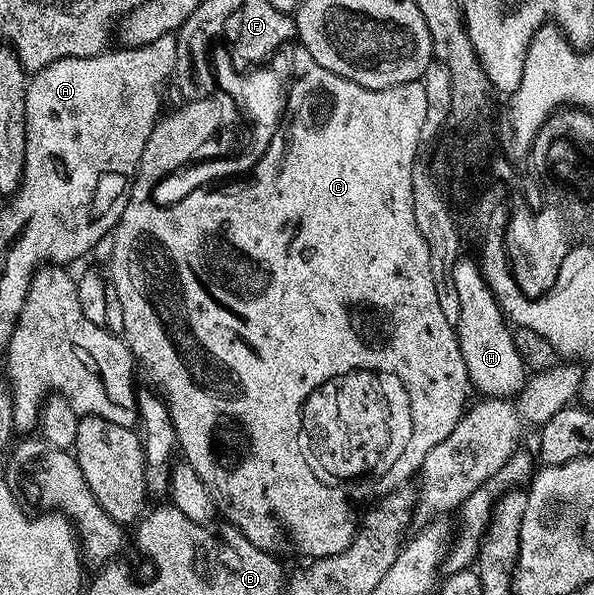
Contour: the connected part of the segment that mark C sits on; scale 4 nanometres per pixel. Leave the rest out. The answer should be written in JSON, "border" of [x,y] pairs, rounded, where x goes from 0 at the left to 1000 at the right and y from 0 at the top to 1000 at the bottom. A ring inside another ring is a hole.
{"border":[[[503,77],[503,79],[498,79],[498,87],[497,87],[497,89],[493,89],[493,91],[492,91],[492,94],[490,94],[490,101],[492,101],[492,104],[493,104],[493,106],[497,106],[497,121],[498,121],[498,124],[500,124],[500,126],[503,126],[503,136],[500,136],[500,138],[498,138],[498,141],[497,141],[497,143],[493,143],[493,145],[492,145],[492,143],[488,143],[488,148],[487,148],[487,153],[485,153],[485,156],[483,156],[483,173],[481,173],[481,176],[480,176],[480,187],[478,187],[478,192],[476,192],[476,200],[475,200],[475,202],[471,202],[471,203],[470,203],[470,215],[468,215],[468,217],[466,217],[466,218],[465,218],[465,220],[463,220],[463,224],[461,224],[461,225],[460,225],[460,232],[458,232],[458,234],[456,234],[456,237],[455,237],[455,239],[453,239],[453,245],[451,245],[451,247],[449,247],[449,250],[448,250],[448,252],[446,252],[446,259],[444,259],[444,261],[443,261],[443,264],[441,264],[441,266],[438,266],[438,267],[436,267],[436,269],[434,269],[434,272],[433,272],[433,274],[429,274],[429,281],[428,281],[428,282],[424,282],[424,284],[423,284],[423,287],[421,287],[421,289],[418,289],[418,291],[414,291],[414,294],[411,294],[411,296],[409,296],[409,297],[407,297],[407,299],[389,299],[389,301],[384,301],[384,303],[382,303],[382,304],[380,304],[380,306],[369,306],[369,308],[364,308],[364,313],[362,313],[362,318],[359,318],[359,319],[357,319],[357,321],[355,321],[355,323],[335,323],[335,321],[333,321],[333,319],[325,319],[325,326],[322,326],[322,336],[315,336],[315,334],[311,334],[311,333],[305,333],[305,339],[298,339],[298,341],[296,341],[296,343],[263,343],[263,341],[261,341],[261,338],[259,338],[259,336],[256,336],[256,333],[254,333],[254,318],[256,318],[256,316],[259,316],[259,314],[261,314],[261,308],[263,308],[263,306],[264,306],[264,304],[266,304],[266,303],[269,303],[269,301],[271,301],[271,299],[278,299],[278,297],[279,297],[279,296],[281,296],[281,294],[285,294],[285,292],[286,292],[286,289],[296,289],[296,287],[298,287],[298,286],[300,286],[300,284],[301,284],[301,282],[313,282],[313,281],[315,281],[315,277],[316,277],[316,276],[325,276],[325,274],[330,274],[330,272],[340,272],[340,271],[343,271],[343,269],[359,269],[359,267],[364,267],[364,266],[375,266],[375,264],[380,264],[380,262],[382,262],[382,261],[384,261],[384,255],[382,255],[382,247],[386,247],[386,245],[387,245],[387,242],[389,242],[389,240],[392,240],[392,239],[394,239],[394,235],[396,235],[396,213],[399,213],[399,212],[401,212],[401,208],[402,208],[402,202],[404,202],[404,208],[406,208],[406,190],[404,190],[404,187],[402,187],[402,180],[401,180],[401,178],[399,178],[399,176],[396,176],[396,173],[394,173],[394,171],[392,171],[392,165],[386,165],[386,158],[379,158],[379,156],[377,156],[377,155],[372,155],[372,153],[367,153],[367,151],[362,151],[362,153],[357,153],[357,155],[359,155],[359,158],[355,158],[355,156],[354,156],[354,158],[342,158],[342,160],[337,160],[337,161],[335,161],[335,163],[337,163],[337,166],[338,166],[338,170],[342,170],[342,175],[348,175],[348,202],[322,202],[322,195],[315,195],[315,176],[313,176],[313,173],[311,173],[311,171],[308,171],[308,173],[303,173],[303,175],[301,175],[301,176],[300,176],[300,180],[296,180],[296,182],[295,182],[295,188],[288,188],[288,190],[285,190],[285,192],[283,192],[283,195],[281,195],[281,190],[279,190],[279,193],[276,193],[276,195],[274,195],[274,197],[273,197],[273,198],[271,198],[271,200],[269,200],[269,202],[268,202],[268,203],[266,203],[266,205],[263,205],[263,208],[261,208],[261,210],[259,210],[259,212],[258,212],[258,225],[251,225],[251,239],[244,239],[244,259],[237,259],[237,272],[236,272],[236,274],[234,274],[234,284],[232,284],[232,286],[229,286],[229,289],[227,289],[227,299],[226,299],[226,303],[222,303],[222,306],[221,306],[221,321],[219,321],[219,324],[217,324],[217,328],[215,328],[215,331],[214,331],[214,345],[212,345],[212,346],[210,346],[210,353],[209,353],[209,355],[207,355],[207,358],[205,358],[205,360],[204,360],[204,366],[202,366],[202,368],[200,368],[200,375],[199,375],[199,376],[195,376],[195,378],[194,378],[194,382],[192,382],[192,385],[190,385],[190,395],[189,395],[189,397],[187,397],[187,398],[185,398],[185,403],[184,403],[184,412],[185,412],[185,410],[187,410],[187,464],[185,464],[185,457],[184,457],[184,477],[185,477],[185,482],[187,482],[187,484],[189,484],[189,486],[190,486],[190,497],[192,497],[192,503],[195,503],[195,504],[200,504],[200,506],[202,506],[202,508],[204,508],[204,514],[205,514],[205,516],[207,516],[207,556],[205,556],[205,560],[204,560],[204,563],[205,563],[205,566],[207,566],[207,570],[209,570],[209,571],[212,571],[212,573],[214,573],[214,583],[215,583],[215,585],[219,585],[219,588],[221,588],[221,597],[222,597],[222,598],[226,598],[226,600],[227,600],[227,603],[229,603],[229,607],[232,607],[232,610],[234,610],[234,612],[236,612],[236,613],[239,613],[239,617],[241,617],[241,612],[242,612],[242,615],[244,615],[244,617],[247,617],[247,618],[249,618],[249,622],[251,622],[251,624],[254,624],[254,632],[256,632],[256,635],[258,635],[258,637],[261,637],[261,639],[263,639],[263,642],[264,642],[264,644],[268,644],[268,645],[269,645],[269,649],[271,649],[271,650],[274,650],[274,655],[273,655],[273,654],[271,654],[271,659],[273,659],[273,664],[274,664],[274,666],[276,666],[276,667],[278,667],[278,674],[279,674],[279,681],[281,681],[281,687],[283,687],[283,691],[285,691],[285,692],[286,692],[286,694],[288,694],[288,703],[290,703],[290,709],[291,709],[291,716],[293,716],[293,718],[295,718],[295,728],[296,728],[296,729],[298,729],[298,736],[300,736],[300,738],[301,738],[301,743],[300,743],[300,748],[298,748],[298,753],[300,753],[300,758],[301,758],[301,760],[303,760],[303,761],[305,761],[305,766],[306,766],[306,760],[308,760],[308,766],[306,766],[306,771],[308,771],[308,773],[310,773],[310,775],[313,775],[313,778],[316,778],[316,780],[322,780],[322,782],[323,782],[323,783],[325,783],[325,790],[332,790],[332,797],[333,797],[333,798],[335,798],[335,802],[337,802],[337,803],[338,803],[338,810],[345,810],[345,817],[347,817],[347,818],[348,818],[348,822],[352,822],[352,825],[354,825],[354,827],[355,827],[355,829],[359,829],[359,830],[360,830],[360,832],[362,832],[362,834],[364,834],[364,835],[367,835],[367,839],[369,839],[369,840],[370,840],[370,842],[374,842],[374,847],[372,847],[372,861],[374,861],[374,866],[375,866],[375,861],[377,861],[377,864],[379,864],[379,866],[382,866],[382,874],[384,874],[384,877],[386,877],[386,879],[389,879],[389,881],[391,881],[391,884],[392,884],[392,886],[396,886],[396,887],[402,887],[402,894],[404,894],[404,896],[402,896],[402,897],[401,897],[401,899],[402,899],[402,901],[404,901],[404,903],[407,903],[407,906],[411,906],[411,908],[416,908],[416,909],[419,909],[419,911],[421,911],[421,913],[423,913],[423,914],[424,914],[424,916],[426,916],[426,918],[428,918],[428,919],[429,919],[429,921],[438,921],[438,923],[439,923],[439,924],[446,924],[446,926],[448,926],[448,928],[455,928],[455,929],[458,929],[458,931],[463,931],[463,929],[468,929],[468,926],[466,926],[466,924],[468,924],[468,921],[470,921],[470,919],[473,919],[473,918],[475,918],[475,914],[476,914],[476,894],[483,894],[483,908],[485,908],[485,911],[487,911],[487,913],[490,913],[490,914],[492,914],[492,918],[493,918],[493,919],[497,919],[497,921],[498,921],[498,924],[500,924],[500,926],[503,926],[503,928],[505,928],[505,931],[507,931],[507,933],[510,933],[510,934],[517,934],[517,936],[515,936],[515,938],[535,938],[535,936],[539,936],[539,934],[559,934],[559,933],[561,933],[561,931],[574,931],[574,928],[576,928],[576,926],[577,926],[577,924],[581,924],[581,923],[582,923],[582,921],[586,921],[586,918],[589,918],[589,916],[591,916],[591,913],[593,913],[593,911],[594,911],[594,908],[596,908],[596,904],[598,904],[598,899],[599,899],[599,892],[601,892],[601,864],[599,864],[599,871],[598,871],[598,855],[601,855],[601,849],[603,849],[603,847],[604,847],[604,845],[606,845],[606,842],[604,842],[604,840],[603,840],[603,837],[574,837],[574,840],[581,840],[581,847],[574,847],[574,844],[567,844],[567,847],[564,847],[564,850],[551,850],[551,847],[544,847],[544,840],[534,840],[534,830],[530,830],[530,834],[529,834],[529,837],[527,837],[527,844],[525,844],[525,845],[524,845],[524,847],[522,847],[522,850],[513,850],[513,847],[510,847],[510,763],[513,763],[513,770],[517,770],[517,773],[520,773],[520,770],[530,770],[530,756],[537,756],[537,751],[535,751],[535,750],[527,750],[527,743],[534,743],[534,739],[537,739],[537,736],[540,736],[540,739],[544,739],[544,743],[547,743],[547,746],[544,746],[544,743],[540,743],[540,750],[544,750],[544,753],[540,753],[540,756],[547,756],[547,763],[544,763],[544,770],[551,770],[551,760],[557,760],[557,770],[561,770],[561,760],[572,760],[572,763],[574,763],[574,765],[576,765],[576,766],[579,766],[579,765],[581,765],[581,763],[584,763],[584,756],[581,756],[581,753],[584,753],[584,729],[588,729],[588,719],[581,719],[581,709],[582,709],[582,713],[759,713],[759,714],[763,714],[763,716],[769,716],[769,709],[771,709],[771,708],[773,708],[773,704],[774,704],[774,703],[778,703],[778,699],[779,699],[779,694],[781,694],[781,691],[783,691],[783,687],[785,687],[785,686],[786,686],[786,684],[788,684],[788,679],[790,679],[790,671],[788,671],[788,672],[786,672],[786,659],[788,659],[788,661],[790,661],[790,640],[788,640],[788,635],[786,635],[786,624],[785,624],[785,622],[783,622],[783,602],[776,602],[776,582],[774,582],[774,580],[773,580],[773,571],[771,571],[771,568],[769,568],[769,566],[768,566],[768,565],[766,565],[766,548],[764,548],[764,546],[763,546],[763,545],[759,545],[759,543],[758,543],[758,541],[756,541],[756,534],[749,534],[749,528],[747,528],[747,526],[746,526],[746,524],[744,524],[744,521],[742,521],[742,514],[741,514],[741,511],[737,511],[737,509],[736,509],[736,487],[734,487],[734,486],[732,486],[732,476],[731,476],[731,474],[729,474],[729,461],[727,461],[727,459],[726,459],[726,449],[724,449],[724,447],[722,447],[722,434],[721,434],[721,432],[719,432],[719,415],[717,415],[717,413],[715,413],[715,400],[709,400],[709,387],[702,387],[702,365],[699,365],[699,361],[695,361],[695,292],[697,292],[697,291],[699,291],[699,284],[700,284],[700,281],[702,281],[702,271],[699,271],[699,267],[702,267],[702,266],[704,266],[704,262],[705,262],[705,247],[709,247],[709,212],[710,212],[710,210],[712,210],[712,207],[714,207],[714,205],[715,205],[715,185],[717,185],[717,183],[719,183],[719,173],[717,173],[717,171],[715,171],[715,145],[714,145],[714,143],[712,143],[712,138],[710,138],[710,133],[702,133],[702,134],[697,134],[697,136],[695,136],[695,138],[682,138],[682,139],[680,139],[680,141],[670,141],[670,143],[668,143],[668,145],[655,145],[655,146],[653,146],[653,148],[616,148],[616,146],[614,146],[614,145],[608,145],[608,143],[606,143],[606,141],[603,141],[603,139],[601,139],[601,138],[594,138],[594,136],[593,136],[593,134],[589,134],[589,133],[588,133],[588,131],[581,131],[581,129],[579,129],[579,128],[576,128],[576,126],[574,126],[574,124],[561,124],[561,118],[547,118],[547,111],[540,111],[540,104],[527,104],[527,91],[520,91],[520,84],[513,84],[513,82],[512,82],[512,81],[508,81],[508,77]],[[510,708],[513,708],[513,709],[537,709],[537,719],[530,719],[530,726],[508,726],[508,723],[507,723],[507,719],[508,719],[508,709],[510,709]]]}

